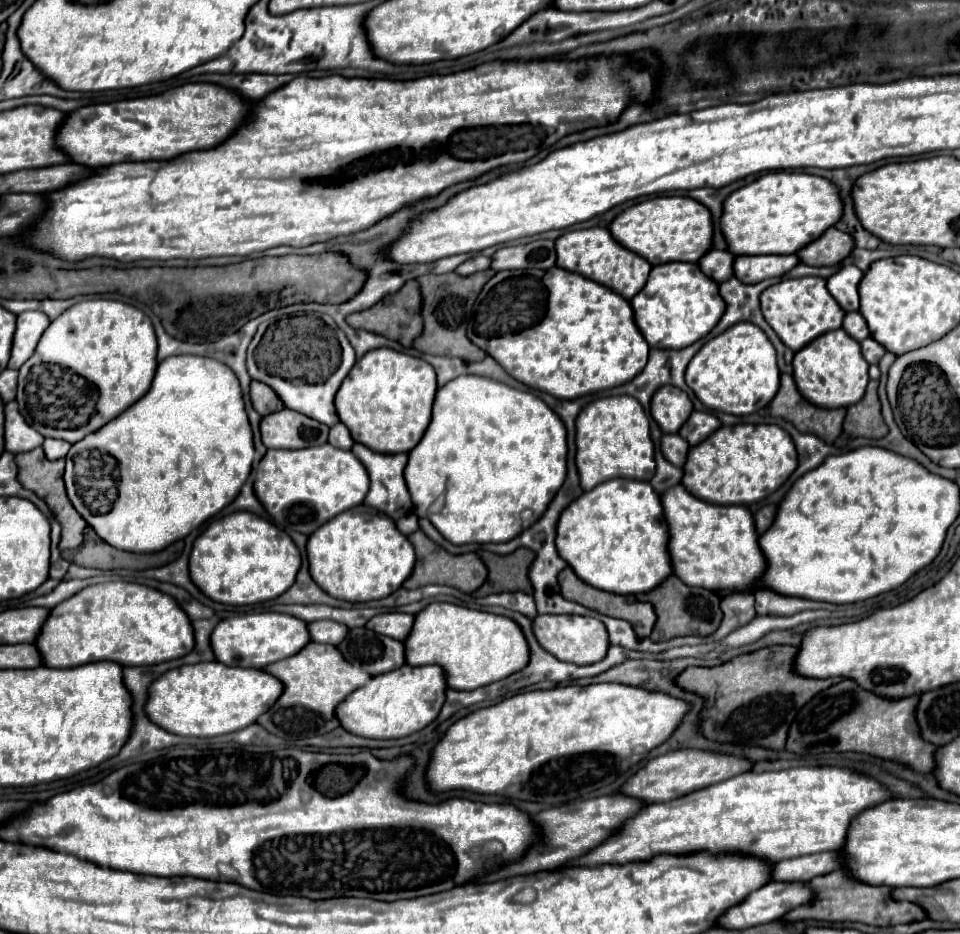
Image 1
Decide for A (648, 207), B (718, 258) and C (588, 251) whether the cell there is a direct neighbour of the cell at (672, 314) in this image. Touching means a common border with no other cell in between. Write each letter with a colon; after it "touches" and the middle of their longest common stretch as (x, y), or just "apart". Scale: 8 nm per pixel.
A: touches (676, 261)
B: touches (706, 274)
C: touches (644, 284)

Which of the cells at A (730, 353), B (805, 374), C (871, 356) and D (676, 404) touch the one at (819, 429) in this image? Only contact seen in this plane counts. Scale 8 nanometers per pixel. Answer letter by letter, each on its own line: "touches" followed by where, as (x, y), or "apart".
A: touches (777, 389)
B: touches (809, 401)
C: apart
D: apart

